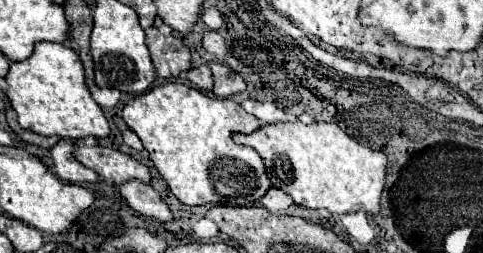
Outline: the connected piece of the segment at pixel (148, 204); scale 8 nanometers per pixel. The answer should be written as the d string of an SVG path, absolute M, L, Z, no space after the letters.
M125 182L119 188L121 196L127 200L127 204L139 212L145 218L161 220L161 222L173 222L173 214L169 206L161 200L161 196L151 188L151 184L143 182Z

